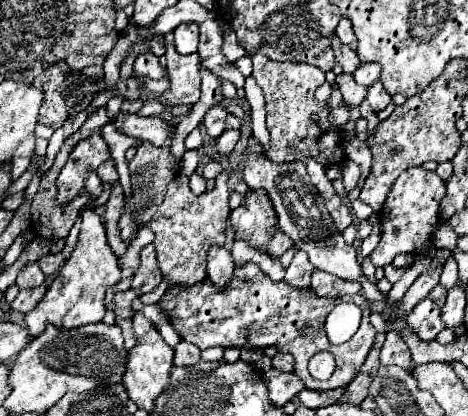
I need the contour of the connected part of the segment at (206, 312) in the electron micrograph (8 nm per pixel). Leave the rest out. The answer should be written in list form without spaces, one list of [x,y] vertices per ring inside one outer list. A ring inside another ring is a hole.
[[[242,264],[234,268],[234,278],[226,288],[216,288],[212,280],[206,278],[204,284],[194,284],[192,288],[172,288],[172,292],[164,292],[162,300],[158,302],[160,312],[168,318],[172,328],[180,334],[184,342],[196,344],[200,350],[210,346],[220,348],[268,348],[276,346],[278,352],[288,352],[296,360],[294,374],[304,380],[308,390],[332,390],[348,386],[354,376],[358,374],[360,366],[364,364],[376,330],[372,328],[368,316],[370,308],[368,302],[360,296],[344,296],[344,298],[322,298],[316,296],[310,288],[292,288],[284,280],[274,282],[254,264]],[[340,302],[354,302],[362,308],[362,324],[358,332],[340,346],[334,346],[326,338],[324,320],[334,306]],[[328,350],[336,358],[336,370],[328,380],[314,380],[308,374],[308,360],[320,352]]]

